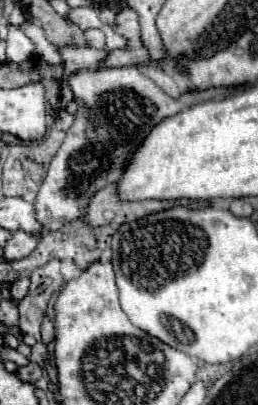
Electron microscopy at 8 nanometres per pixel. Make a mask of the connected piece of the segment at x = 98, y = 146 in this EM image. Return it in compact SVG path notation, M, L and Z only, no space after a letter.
M137 66L85 68L67 78L67 84L79 106L67 138L49 164L47 176L37 194L35 210L45 230L59 230L65 222L85 216L85 208L95 192L121 180L133 152L161 120L179 114L191 102L219 100L229 90L211 88L203 92L185 92L179 100L165 94L153 80L143 76Z

